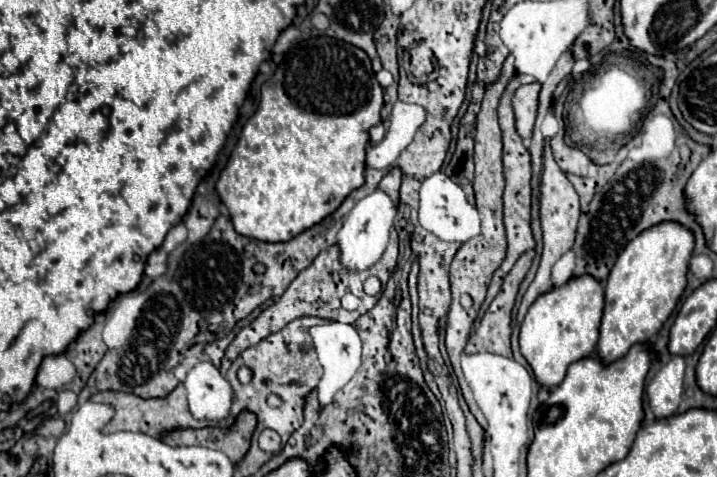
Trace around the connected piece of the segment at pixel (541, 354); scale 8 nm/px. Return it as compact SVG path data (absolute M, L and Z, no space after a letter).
M578 276L578 280L570 278L566 284L554 286L550 292L538 296L520 328L520 352L532 366L538 384L548 386L550 390L556 388L572 362L594 354L602 314L604 286L600 280L594 280L594 276Z

